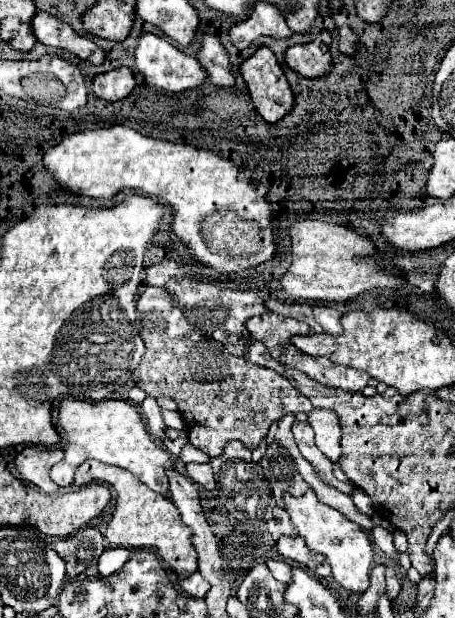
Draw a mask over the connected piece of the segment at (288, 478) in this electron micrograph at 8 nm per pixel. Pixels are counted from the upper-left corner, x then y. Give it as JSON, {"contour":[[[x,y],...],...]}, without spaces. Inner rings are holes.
{"contour":[[[272,442],[266,448],[266,454],[260,460],[260,466],[262,466],[264,476],[270,482],[274,494],[290,492],[292,496],[298,496],[298,494],[304,494],[304,490],[308,488],[308,484],[298,474],[296,462],[290,456],[288,448],[280,446],[278,442]]]}

